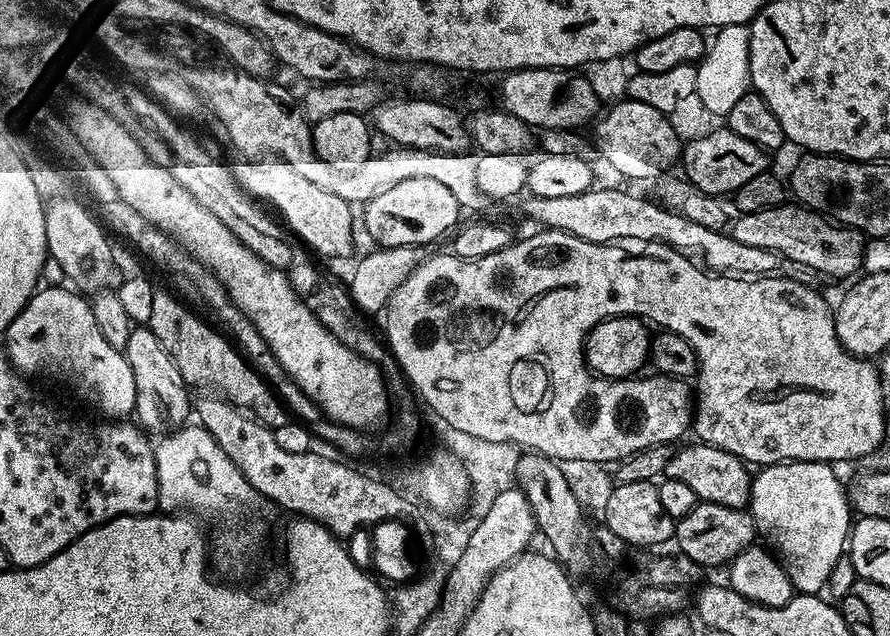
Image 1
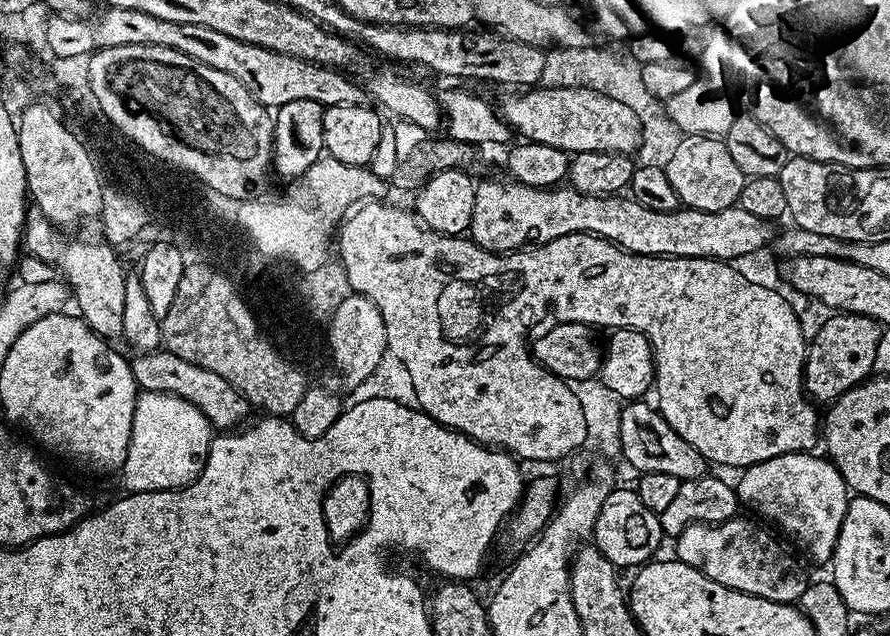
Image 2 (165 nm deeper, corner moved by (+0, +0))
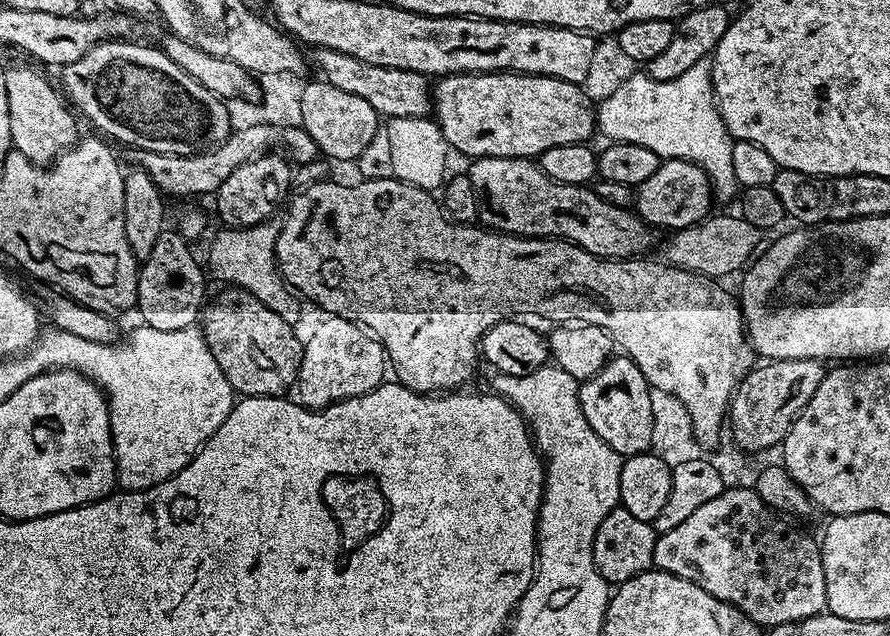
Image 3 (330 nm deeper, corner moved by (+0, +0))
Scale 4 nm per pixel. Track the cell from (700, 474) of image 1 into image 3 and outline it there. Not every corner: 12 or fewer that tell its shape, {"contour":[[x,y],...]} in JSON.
{"contour":[[613,355],[580,386],[590,430],[622,458],[651,446],[650,380]]}

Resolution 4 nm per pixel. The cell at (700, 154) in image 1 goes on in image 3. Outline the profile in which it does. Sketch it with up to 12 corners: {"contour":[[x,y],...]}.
{"contour":[[663,161],[635,189],[636,215],[656,230],[699,224],[713,211],[697,164]]}

